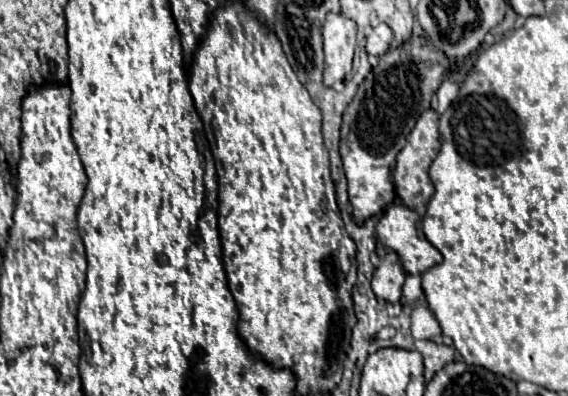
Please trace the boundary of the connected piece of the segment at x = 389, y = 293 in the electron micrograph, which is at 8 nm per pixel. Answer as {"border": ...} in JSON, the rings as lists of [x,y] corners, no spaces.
{"border":[[[389,251],[383,259],[383,263],[375,269],[371,287],[377,297],[389,301],[389,303],[399,303],[401,301],[401,287],[405,281],[405,271],[399,263],[399,257],[395,251]]]}

